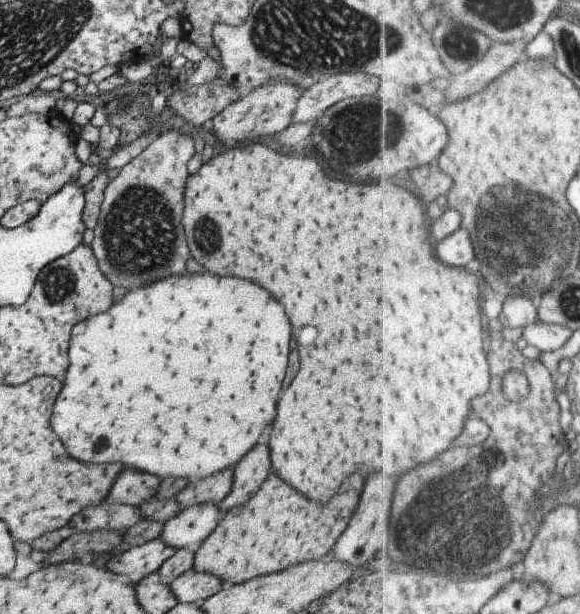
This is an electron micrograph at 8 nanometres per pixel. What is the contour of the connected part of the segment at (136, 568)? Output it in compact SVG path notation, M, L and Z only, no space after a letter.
M159 537L140 546L133 546L124 553L116 554L114 560L104 566L114 574L124 575L136 585L140 580L158 569L175 553Z

